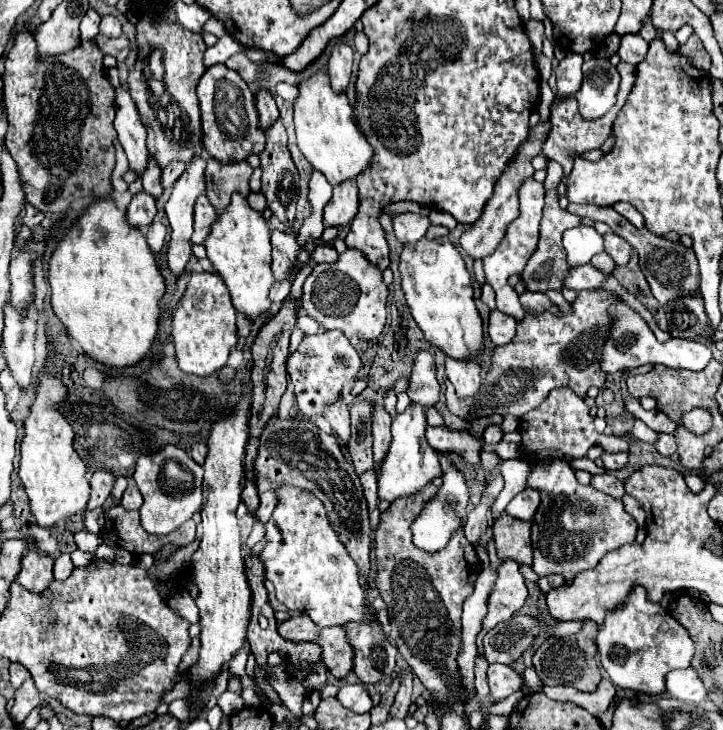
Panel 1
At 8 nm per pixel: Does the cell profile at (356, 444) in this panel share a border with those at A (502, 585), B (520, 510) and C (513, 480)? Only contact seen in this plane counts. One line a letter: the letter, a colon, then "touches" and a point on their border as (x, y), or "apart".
A: apart
B: apart
C: apart

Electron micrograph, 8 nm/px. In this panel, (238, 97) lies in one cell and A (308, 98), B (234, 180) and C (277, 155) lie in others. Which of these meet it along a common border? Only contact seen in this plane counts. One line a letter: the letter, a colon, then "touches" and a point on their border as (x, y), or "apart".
A: apart
B: touches (224, 162)
C: touches (265, 143)

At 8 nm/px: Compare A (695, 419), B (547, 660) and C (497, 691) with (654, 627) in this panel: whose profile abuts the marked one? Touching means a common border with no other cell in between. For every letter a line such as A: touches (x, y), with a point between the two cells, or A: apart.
A: apart
B: touches (596, 648)
C: apart

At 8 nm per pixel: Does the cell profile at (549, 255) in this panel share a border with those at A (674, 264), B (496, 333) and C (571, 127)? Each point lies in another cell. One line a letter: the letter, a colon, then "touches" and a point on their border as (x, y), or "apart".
A: touches (574, 213)
B: apart
C: touches (558, 164)

